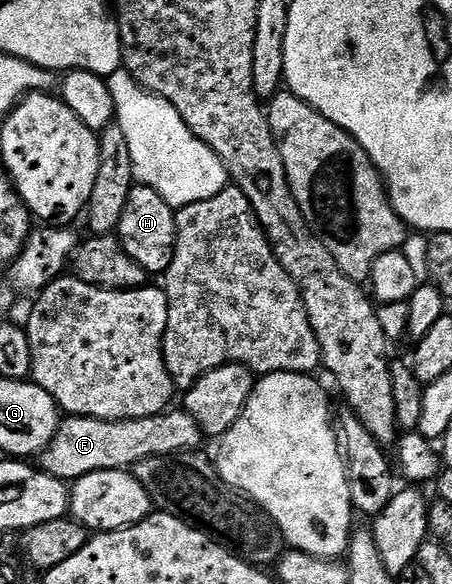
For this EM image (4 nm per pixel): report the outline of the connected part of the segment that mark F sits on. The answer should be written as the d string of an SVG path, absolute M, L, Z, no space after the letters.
M185 409L173 410L123 422L63 417L59 421L56 436L40 455L40 469L53 478L73 480L88 476L88 472L133 468L140 460L152 456L197 451L201 447L198 445L204 441L202 430Z

